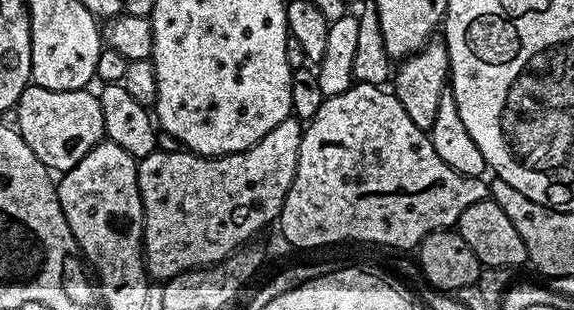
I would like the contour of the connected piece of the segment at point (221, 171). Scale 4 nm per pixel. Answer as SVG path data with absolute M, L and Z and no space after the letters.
M290 116L284 118L279 124L275 124L275 128L271 128L271 132L267 132L267 136L263 136L263 140L259 140L251 148L247 148L243 152L235 152L234 154L224 154L218 158L204 158L201 154L190 154L184 148L172 148L173 150L165 151L164 148L158 148L153 151L151 156L140 159L137 164L137 183L139 184L139 192L141 193L141 203L143 204L143 216L145 217L145 269L153 280L168 280L176 278L179 274L187 274L191 270L199 270L202 268L212 268L218 262L224 262L231 254L237 253L242 249L269 221L276 219L281 213L287 192L291 188L291 180L295 176L295 168L299 160L299 144L301 143L301 132L303 126L296 117Z

